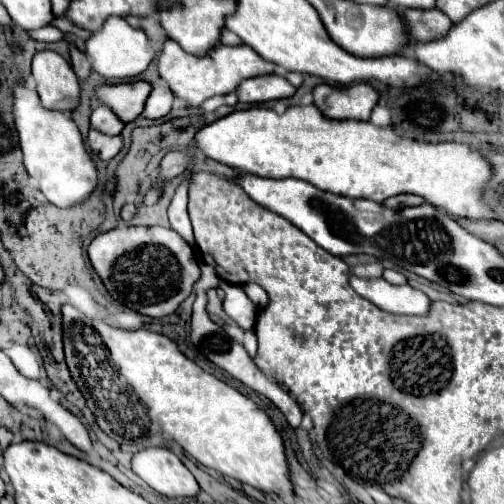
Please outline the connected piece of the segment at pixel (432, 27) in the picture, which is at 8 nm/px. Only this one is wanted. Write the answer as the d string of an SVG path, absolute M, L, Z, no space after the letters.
M398 9L404 19L410 25L410 31L414 35L416 41L434 41L434 39L442 39L446 37L446 33L452 29L452 21L448 19L448 15L444 15L438 9L430 9L430 11L422 11L422 9Z

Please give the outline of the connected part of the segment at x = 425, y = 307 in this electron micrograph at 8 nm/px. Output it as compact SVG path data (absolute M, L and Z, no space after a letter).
M350 275L350 287L368 297L374 305L388 313L404 313L404 315L428 315L432 301L418 289L410 285L390 285L382 277L380 279L358 279Z

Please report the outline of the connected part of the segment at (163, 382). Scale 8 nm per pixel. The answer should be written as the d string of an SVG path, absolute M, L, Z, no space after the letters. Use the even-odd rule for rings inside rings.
M110 327L100 335L112 361L120 367L120 375L126 377L140 401L148 407L148 415L158 419L162 433L168 433L204 467L234 477L262 493L276 493L280 499L294 497L282 437L264 409L230 385L202 371L164 335L146 329L130 333Z

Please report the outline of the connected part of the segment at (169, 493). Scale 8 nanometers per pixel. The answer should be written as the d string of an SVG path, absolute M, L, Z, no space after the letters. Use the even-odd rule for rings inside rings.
M150 447L132 457L132 471L166 497L194 497L200 487L182 461L164 447Z

